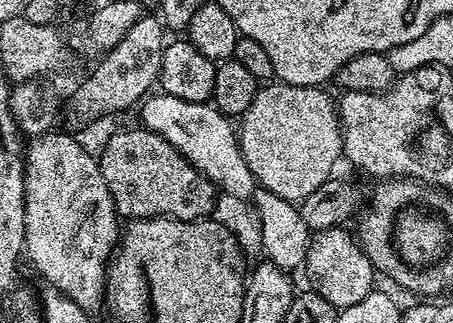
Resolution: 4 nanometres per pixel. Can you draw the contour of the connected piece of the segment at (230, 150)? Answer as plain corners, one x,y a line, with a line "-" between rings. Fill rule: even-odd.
162,92
156,94
145,98
140,105
142,125
173,144
222,193
251,199
261,222
262,251
268,261
288,272
294,271
293,268
300,269
309,250
311,229
294,203
259,187
244,159
232,121
212,103
180,100
-
256,191
257,195
253,197

